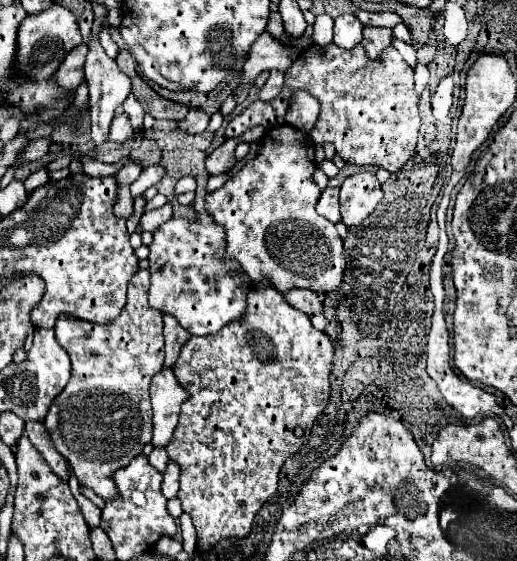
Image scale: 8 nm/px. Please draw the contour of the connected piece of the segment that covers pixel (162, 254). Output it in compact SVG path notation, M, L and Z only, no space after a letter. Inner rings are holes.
M170 219L154 231L154 241L148 247L148 271L150 271L150 305L162 313L170 313L178 323L188 329L190 335L218 333L228 321L242 317L246 309L246 293L252 289L250 277L238 265L236 259L226 255L224 229L218 223L198 223L188 219Z

